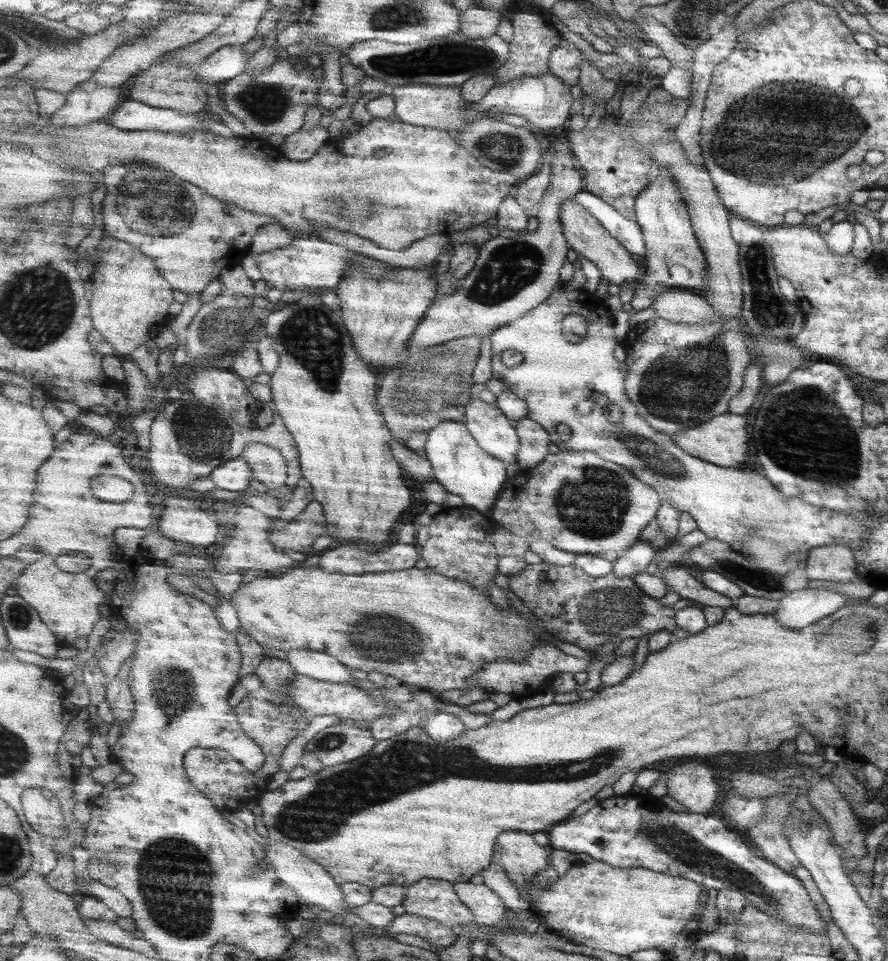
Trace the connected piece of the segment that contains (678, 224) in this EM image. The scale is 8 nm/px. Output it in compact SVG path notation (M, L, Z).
M661 166L659 174L637 198L637 222L643 226L645 242L647 242L647 268L639 278L639 290L631 300L633 310L647 310L653 306L655 298L673 288L671 266L681 264L691 270L691 286L689 290L703 288L707 284L707 258L697 240L693 218L689 212L689 204L685 200L685 192L681 192L681 180L673 176L673 168Z

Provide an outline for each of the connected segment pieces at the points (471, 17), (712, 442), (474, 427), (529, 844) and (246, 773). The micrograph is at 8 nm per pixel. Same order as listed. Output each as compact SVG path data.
M473 6L471 10L463 12L463 36L471 40L489 40L495 38L497 26L501 22L501 14L483 10L481 6Z
M725 412L713 420L707 420L703 426L697 426L695 430L685 430L683 434L675 436L675 442L679 442L679 446L685 448L689 454L703 458L715 466L735 468L735 470L745 468L743 464L747 460L747 440L749 440L747 418L731 412Z
M475 396L467 408L465 424L481 448L503 460L505 466L519 462L521 434L517 424L497 404L487 404Z
M509 832L501 834L497 840L495 860L511 872L523 894L529 888L529 878L551 864L549 856L551 846L539 846L529 832Z
M247 694L247 698L243 698L243 702L239 702L235 706L239 720L245 728L245 732L255 738L261 748L263 754L267 756L265 766L257 772L247 770L233 754L229 754L227 750L205 750L205 748L197 748L191 750L185 758L185 770L191 778L191 782L209 796L209 800L213 800L213 804L217 804L217 808L221 810L245 810L249 806L249 802L259 802L261 796L267 792L267 786L273 778L273 774L281 772L281 758L283 758L283 750L287 748L289 742L293 742L297 738L297 734L311 722L311 718L295 708L295 706L281 706L275 704L271 700L261 700L259 696L251 696Z

